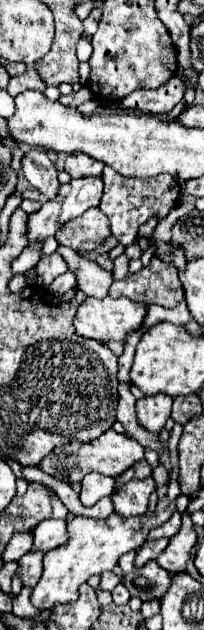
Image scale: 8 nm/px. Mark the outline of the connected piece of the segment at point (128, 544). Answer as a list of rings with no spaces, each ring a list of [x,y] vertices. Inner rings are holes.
[[[163,496],[163,498],[159,498],[153,514],[143,514],[143,516],[135,516],[135,518],[121,518],[117,514],[109,514],[107,518],[85,518],[85,516],[73,518],[69,522],[69,542],[45,554],[43,576],[37,582],[37,586],[33,588],[31,602],[39,610],[49,610],[55,604],[65,604],[65,602],[77,600],[77,596],[79,596],[77,588],[83,582],[87,582],[89,576],[101,574],[105,570],[113,570],[119,556],[123,556],[129,550],[137,550],[145,542],[149,530],[165,524],[175,512],[177,512],[175,502],[171,502],[167,496]]]

